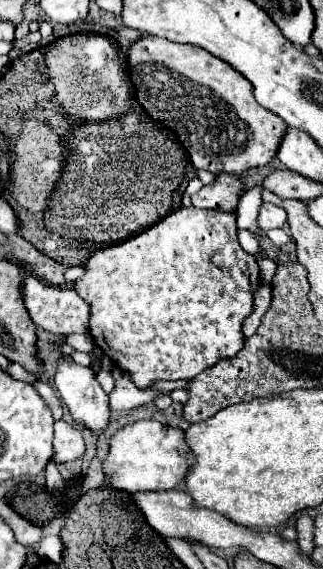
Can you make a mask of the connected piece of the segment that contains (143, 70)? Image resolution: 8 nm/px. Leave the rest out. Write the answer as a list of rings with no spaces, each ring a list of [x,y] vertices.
[[[144,37],[132,43],[126,55],[128,55],[128,75],[134,85],[138,103],[146,109],[146,113],[152,119],[164,123],[178,135],[178,139],[182,141],[182,145],[190,155],[194,169],[204,169],[214,175],[218,173],[240,175],[248,169],[262,167],[274,161],[278,145],[282,143],[288,125],[280,117],[274,117],[274,113],[258,105],[250,81],[246,81],[246,77],[242,77],[236,69],[230,69],[226,61],[218,61],[218,57],[206,53],[200,47],[180,45],[160,37]]]

